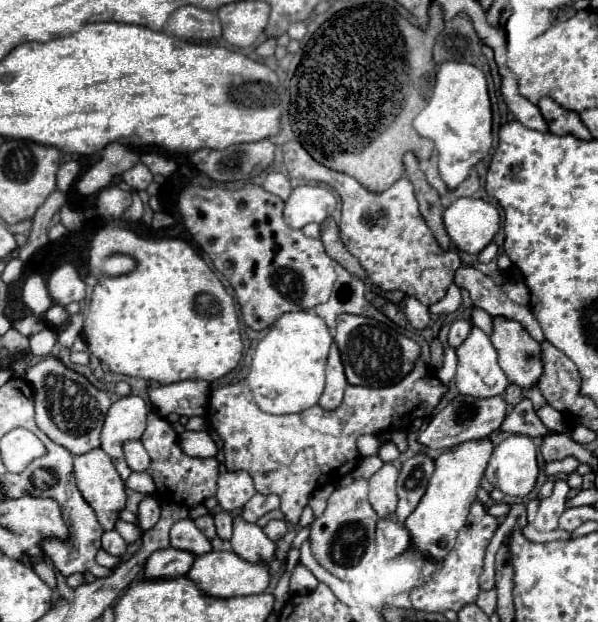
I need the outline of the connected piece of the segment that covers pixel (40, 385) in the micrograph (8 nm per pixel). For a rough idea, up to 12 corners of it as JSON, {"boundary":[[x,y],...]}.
{"boundary":[[57,358],[27,370],[37,426],[85,454],[111,398]]}

